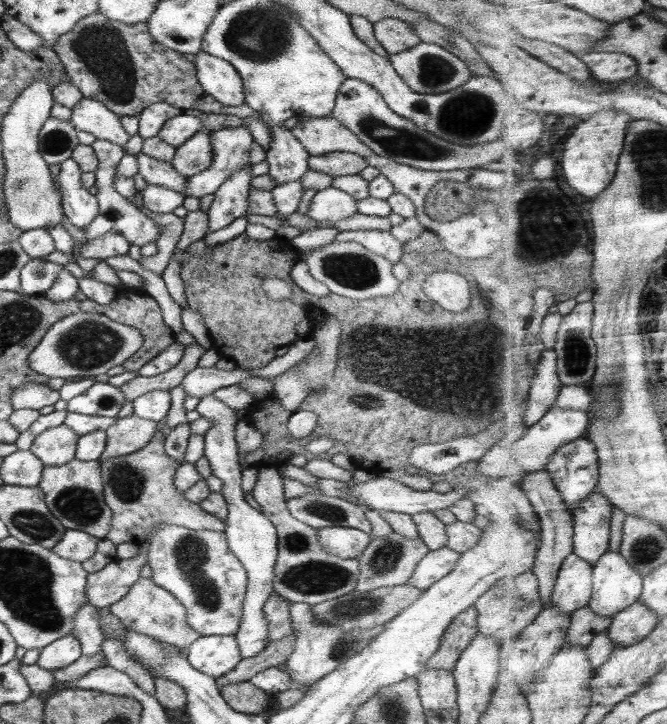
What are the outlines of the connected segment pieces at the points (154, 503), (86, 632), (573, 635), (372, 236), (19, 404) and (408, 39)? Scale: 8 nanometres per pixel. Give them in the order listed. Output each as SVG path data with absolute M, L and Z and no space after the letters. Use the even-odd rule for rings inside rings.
M164 419L157 422L157 431L153 439L144 448L140 448L140 451L102 461L105 503L113 512L111 527L105 538L114 544L144 542L163 522L190 530L222 532L226 528L225 520L208 514L199 504L190 502L184 493L174 486L173 478L180 463L166 455L165 436L161 433L164 423Z
M86 603L74 616L73 635L79 640L84 656L92 656L102 651L103 638L99 608Z
M585 606L573 613L572 626L567 636L567 644L586 646L593 643L593 640L603 632L607 632L614 622L614 616L602 616L590 606Z
M380 230L340 231L334 241L336 243L358 242L368 251L378 254L393 263L400 261L402 254L404 254L403 244L400 244L390 232L381 232Z
M49 378L47 384L29 382L12 390L13 408L32 408L40 410L44 406L52 406L60 400L59 389L64 386L65 379Z
M383 18L373 23L376 40L389 54L396 54L420 44L420 37L410 23L394 18Z

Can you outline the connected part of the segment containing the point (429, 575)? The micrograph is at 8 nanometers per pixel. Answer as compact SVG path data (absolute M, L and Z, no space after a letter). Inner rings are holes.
M450 547L428 551L428 554L423 556L417 564L407 583L421 591L430 588L435 582L454 570L460 555L461 553L452 550Z

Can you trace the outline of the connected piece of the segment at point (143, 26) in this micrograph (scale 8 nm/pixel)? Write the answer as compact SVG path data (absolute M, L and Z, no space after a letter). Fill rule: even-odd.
M100 11L89 14L79 20L72 30L61 34L51 49L59 56L64 65L67 80L72 82L84 97L98 100L105 104L114 114L121 116L139 116L143 108L164 101L185 112L201 110L216 114L232 114L246 121L246 118L261 118L261 114L252 110L246 103L242 106L224 106L213 96L210 96L197 79L195 62L188 61L182 53L176 52L160 44L151 34L147 22L127 25L106 18Z

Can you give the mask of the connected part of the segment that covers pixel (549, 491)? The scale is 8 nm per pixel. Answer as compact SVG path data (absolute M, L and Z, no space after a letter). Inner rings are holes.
M547 469L532 472L523 482L521 489L527 493L535 506L543 529L543 545L539 550L533 571L541 580L541 595L545 604L553 597L565 560L575 553L575 516L570 511L559 488L555 485L552 473Z

